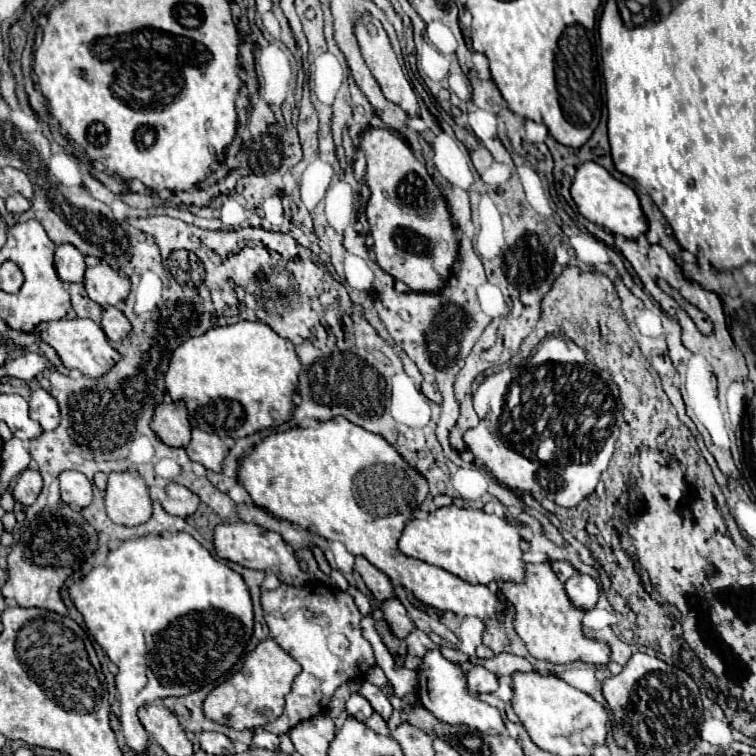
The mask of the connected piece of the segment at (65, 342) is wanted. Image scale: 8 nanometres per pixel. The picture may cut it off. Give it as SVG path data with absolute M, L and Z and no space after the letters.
M75 318L75 320L57 320L57 322L43 322L35 328L35 336L47 344L51 344L59 358L63 360L65 368L75 368L79 372L83 372L89 378L101 378L103 374L107 374L107 370L111 370L115 366L115 362L119 362L121 354L109 344L103 328L99 324L95 324L89 318Z

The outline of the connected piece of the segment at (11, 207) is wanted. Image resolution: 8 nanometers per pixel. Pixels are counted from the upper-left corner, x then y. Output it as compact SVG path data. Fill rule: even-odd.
M13 194L11 198L5 200L5 204L7 204L7 210L13 212L13 214L21 214L21 212L31 208L31 202L27 198L23 198L21 194Z

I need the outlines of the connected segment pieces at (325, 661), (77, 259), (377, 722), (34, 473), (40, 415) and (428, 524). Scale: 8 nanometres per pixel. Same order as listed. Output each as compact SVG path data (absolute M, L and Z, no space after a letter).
M281 584L275 590L267 590L261 596L261 604L267 626L271 630L271 638L303 668L303 672L293 682L293 690L287 696L283 714L263 726L273 734L283 734L297 726L301 720L327 712L333 692L351 678L365 678L367 670L375 666L375 656L371 644L361 636L361 614L355 600L347 592L317 584Z
M71 244L57 246L55 268L63 282L83 282L85 260L83 260L83 254L75 246L71 246Z
M373 712L373 716L367 720L367 726L369 726L369 728L373 728L375 732L379 732L379 734L389 734L387 722L385 722L385 720L383 720L383 716L381 716L381 714L377 714L377 712Z
M27 468L19 474L17 482L13 484L13 496L17 502L21 504L33 504L35 498L39 496L41 492L41 486L43 486L43 478L39 474L39 470L33 470L33 468Z
M37 388L29 400L29 414L41 424L41 428L53 430L59 426L59 404L45 388Z
M447 506L431 512L425 520L411 520L399 540L399 550L427 564L439 566L465 582L523 582L523 550L521 524L511 524L505 518L487 514L475 508Z

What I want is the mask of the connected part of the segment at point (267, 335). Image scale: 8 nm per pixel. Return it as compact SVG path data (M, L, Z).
M237 322L233 326L215 326L203 336L189 338L181 344L171 358L165 374L165 386L173 400L183 402L189 410L191 422L205 432L213 432L225 438L243 438L263 428L285 424L293 418L293 394L299 384L299 358L293 342L275 334L267 324L261 322Z

